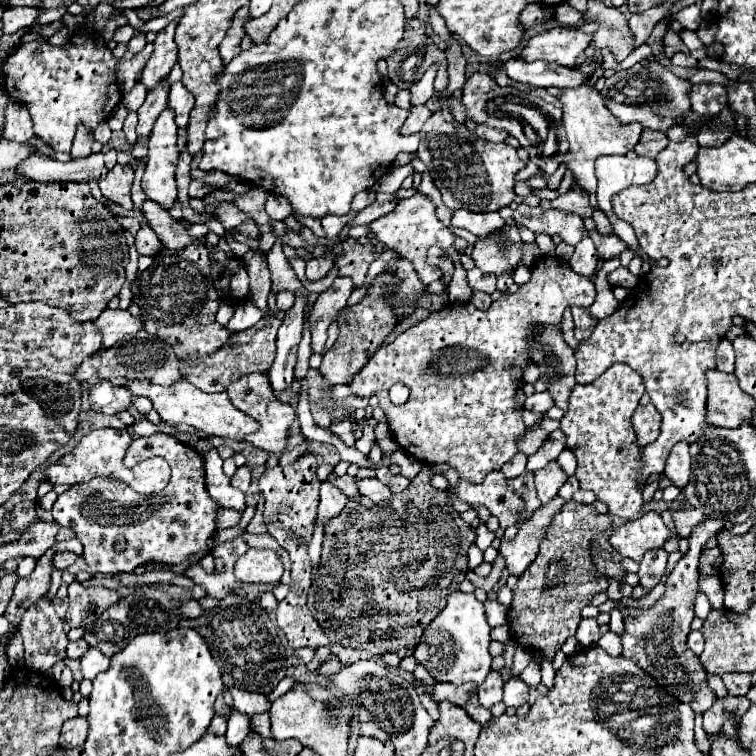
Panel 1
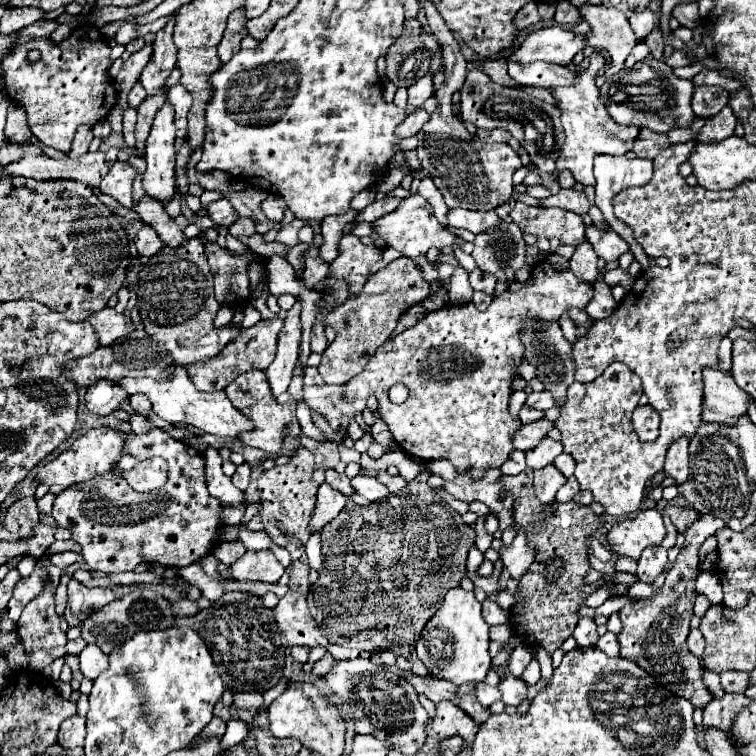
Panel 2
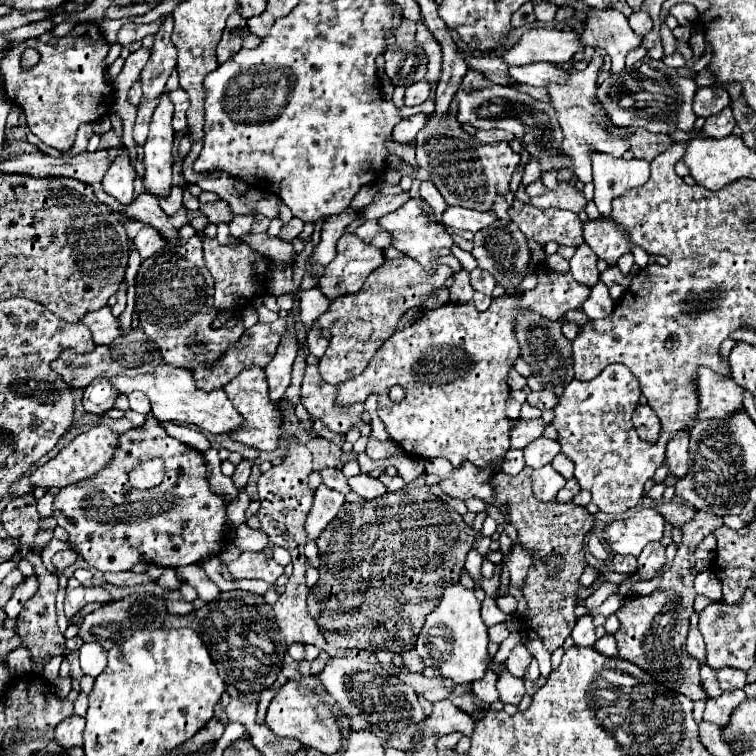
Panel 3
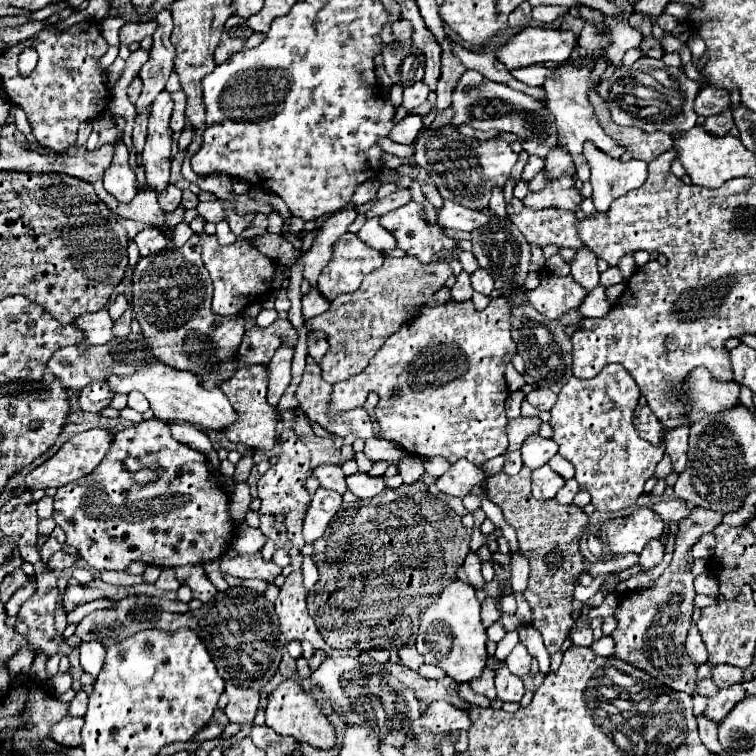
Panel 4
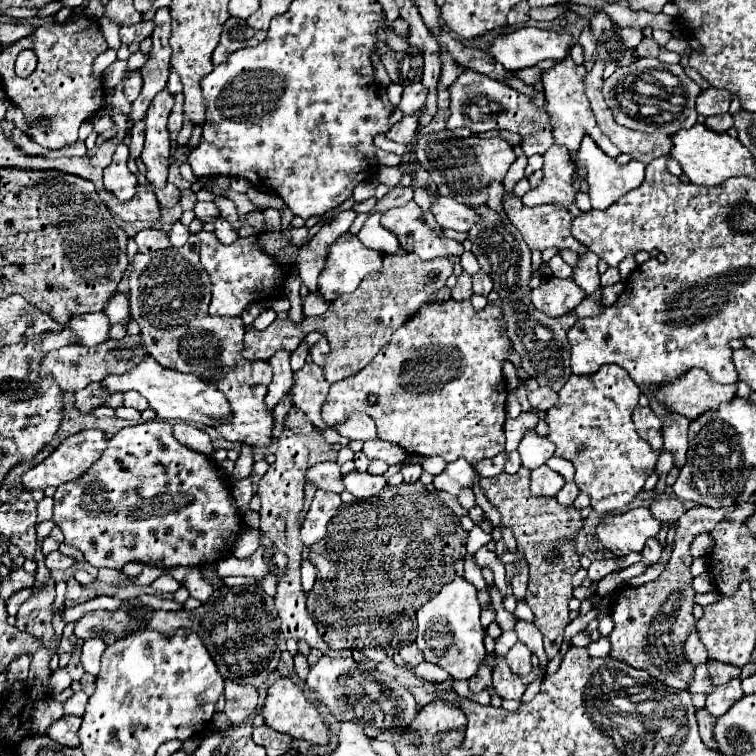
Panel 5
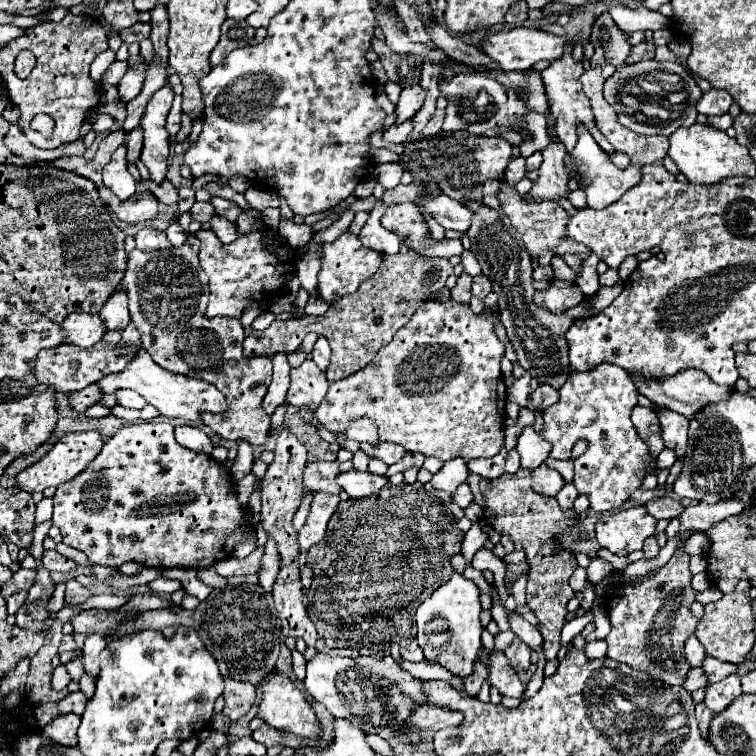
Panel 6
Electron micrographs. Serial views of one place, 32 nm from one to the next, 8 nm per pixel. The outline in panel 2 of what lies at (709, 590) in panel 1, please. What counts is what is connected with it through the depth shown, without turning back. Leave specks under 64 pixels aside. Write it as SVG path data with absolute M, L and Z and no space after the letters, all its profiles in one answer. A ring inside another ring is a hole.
M700 572L696 578L696 592L704 594L712 604L722 602L722 592L720 592L720 580L714 572Z

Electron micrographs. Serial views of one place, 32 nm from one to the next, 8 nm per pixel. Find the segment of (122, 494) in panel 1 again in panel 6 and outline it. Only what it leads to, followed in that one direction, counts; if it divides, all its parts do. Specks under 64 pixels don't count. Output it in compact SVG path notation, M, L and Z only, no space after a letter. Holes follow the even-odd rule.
M134 424L118 430L102 446L96 460L70 482L56 488L52 524L60 528L64 544L82 550L92 564L120 568L124 562L138 562L152 568L208 568L234 552L238 542L254 538L246 508L238 502L230 470L212 456L198 454L174 440L172 424Z

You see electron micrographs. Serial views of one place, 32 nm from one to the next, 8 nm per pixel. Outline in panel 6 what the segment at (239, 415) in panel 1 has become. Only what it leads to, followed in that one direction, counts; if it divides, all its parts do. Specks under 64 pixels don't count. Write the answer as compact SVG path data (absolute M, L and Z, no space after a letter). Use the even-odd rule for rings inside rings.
M146 350L136 352L132 362L122 372L108 374L102 380L98 380L96 384L104 394L112 394L118 388L130 388L130 390L138 392L148 404L158 408L158 412L162 416L178 418L178 420L186 420L186 422L198 422L200 412L206 412L206 410L208 412L224 412L224 408L226 408L224 396L212 384L208 384L204 380L180 376L180 374L174 374L174 372L168 372L168 370L160 368L152 360L152 356L148 356Z

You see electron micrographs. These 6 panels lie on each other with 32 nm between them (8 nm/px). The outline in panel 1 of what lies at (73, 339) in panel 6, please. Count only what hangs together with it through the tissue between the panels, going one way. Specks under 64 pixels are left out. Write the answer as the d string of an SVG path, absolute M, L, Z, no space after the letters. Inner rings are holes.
M106 308L96 320L92 320L92 324L100 330L102 344L106 348L112 348L116 342L142 328L142 322L132 318L128 310L110 310L110 308Z

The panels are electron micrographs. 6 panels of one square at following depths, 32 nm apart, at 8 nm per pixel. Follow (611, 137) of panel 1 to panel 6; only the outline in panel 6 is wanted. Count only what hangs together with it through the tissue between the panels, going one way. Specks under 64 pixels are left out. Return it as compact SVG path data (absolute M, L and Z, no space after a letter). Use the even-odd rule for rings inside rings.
M572 38L568 44L564 44L564 56L562 58L552 60L550 66L540 72L542 80L544 80L544 86L546 86L546 96L548 96L548 104L550 104L550 116L554 120L554 124L556 124L556 138L568 150L574 148L574 142L576 142L576 124L582 122L582 124L586 124L586 128L590 128L590 134L594 136L594 140L600 144L602 150L616 152L608 144L608 140L600 134L600 130L596 128L596 124L594 124L594 114L592 114L592 108L590 108L590 100L582 92L582 84L580 84L580 72L584 72L584 66L582 62L574 60L574 56L572 56L574 46L576 46L576 38Z

